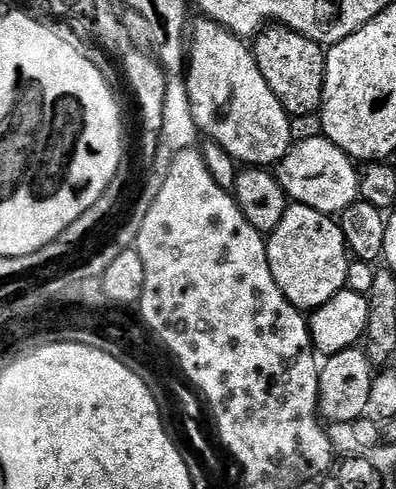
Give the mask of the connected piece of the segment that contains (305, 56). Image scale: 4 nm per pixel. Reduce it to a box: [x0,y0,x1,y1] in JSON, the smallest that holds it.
[253,23,327,118]

